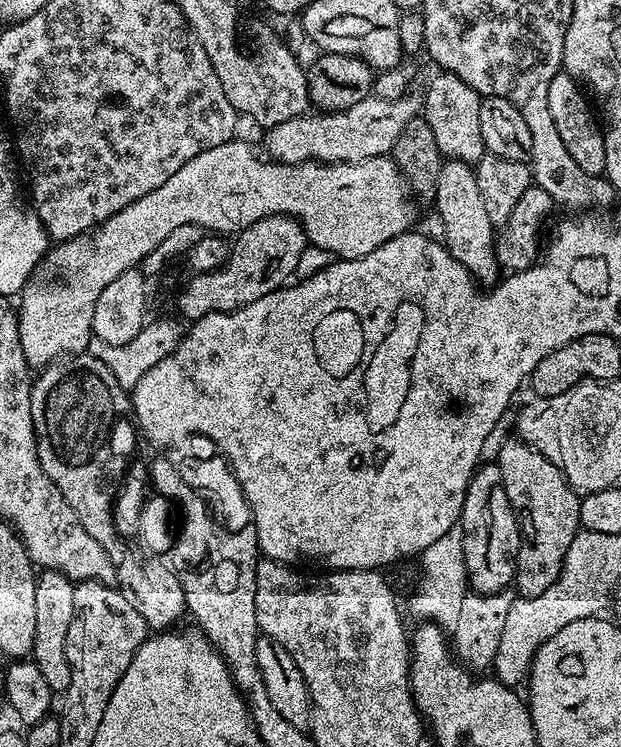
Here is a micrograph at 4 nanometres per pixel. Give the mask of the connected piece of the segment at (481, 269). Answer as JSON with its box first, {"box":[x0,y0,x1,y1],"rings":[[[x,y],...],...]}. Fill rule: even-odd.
{"box":[434,160,502,285],"rings":[[[444,160],[438,174],[434,203],[440,215],[440,224],[444,227],[442,243],[448,253],[466,268],[477,285],[495,285],[502,272],[496,260],[497,229],[492,227],[490,217],[486,214],[473,165],[461,160]]]}

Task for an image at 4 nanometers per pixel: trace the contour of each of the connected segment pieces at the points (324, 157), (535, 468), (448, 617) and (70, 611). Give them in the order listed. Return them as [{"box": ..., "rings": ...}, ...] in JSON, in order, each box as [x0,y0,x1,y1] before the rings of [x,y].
[{"box":[264,94,422,164],"rings":[[[409,94],[401,100],[382,100],[369,98],[356,100],[349,108],[342,108],[339,112],[327,114],[305,114],[295,116],[281,124],[273,124],[267,129],[268,137],[264,144],[268,147],[267,155],[281,164],[307,164],[319,162],[321,164],[360,164],[375,156],[388,156],[391,153],[394,142],[398,142],[398,134],[418,115],[422,108],[422,100],[419,95]]]},{"box":[495,438,581,596],"rings":[[[519,438],[506,440],[495,463],[500,466],[502,486],[512,503],[523,540],[516,551],[514,588],[520,596],[537,596],[542,594],[542,590],[550,590],[560,577],[566,550],[570,550],[570,542],[574,542],[576,533],[581,531],[581,497],[569,486],[554,462]]]},{"box":[410,528,470,632],"rings":[[[452,528],[435,540],[420,554],[418,563],[420,578],[418,588],[410,600],[410,610],[419,621],[428,621],[443,631],[452,632],[456,628],[462,602],[470,590],[460,528]]]},{"box":[31,570,76,694],"rings":[[[47,570],[39,573],[36,581],[36,593],[34,594],[34,646],[32,647],[31,659],[35,660],[38,670],[46,682],[50,682],[53,693],[63,694],[70,686],[70,662],[66,658],[66,634],[70,634],[70,622],[74,618],[74,590],[76,584],[63,576],[60,572],[49,572]]]}]

